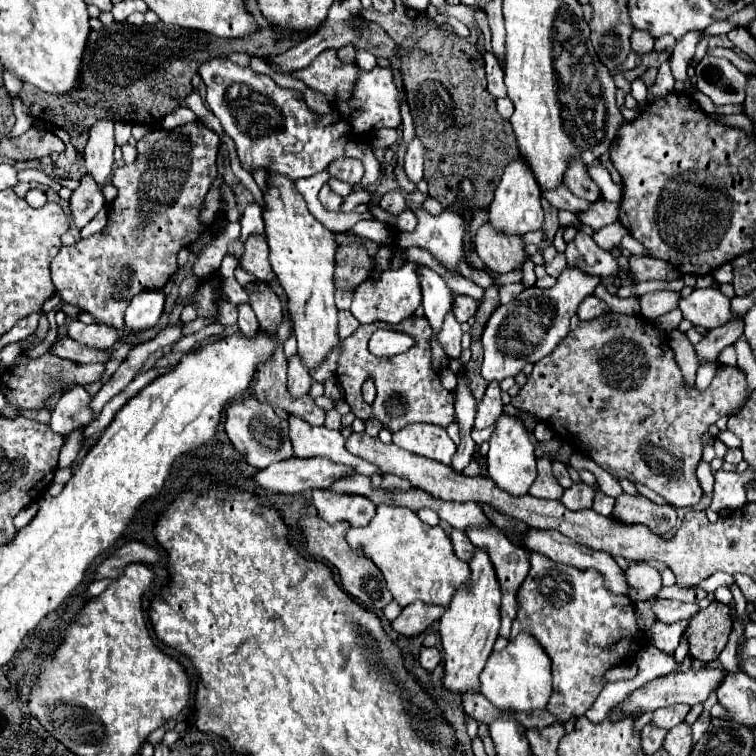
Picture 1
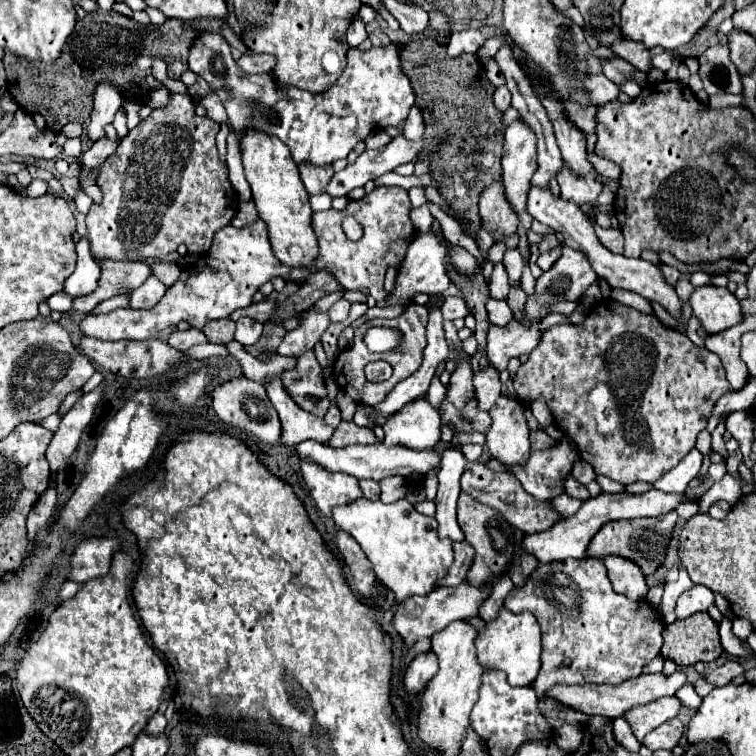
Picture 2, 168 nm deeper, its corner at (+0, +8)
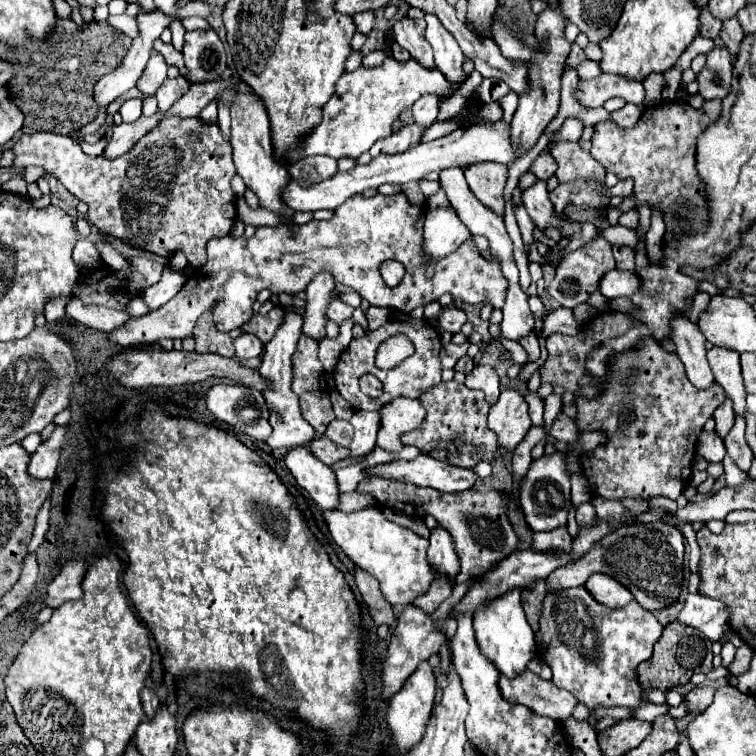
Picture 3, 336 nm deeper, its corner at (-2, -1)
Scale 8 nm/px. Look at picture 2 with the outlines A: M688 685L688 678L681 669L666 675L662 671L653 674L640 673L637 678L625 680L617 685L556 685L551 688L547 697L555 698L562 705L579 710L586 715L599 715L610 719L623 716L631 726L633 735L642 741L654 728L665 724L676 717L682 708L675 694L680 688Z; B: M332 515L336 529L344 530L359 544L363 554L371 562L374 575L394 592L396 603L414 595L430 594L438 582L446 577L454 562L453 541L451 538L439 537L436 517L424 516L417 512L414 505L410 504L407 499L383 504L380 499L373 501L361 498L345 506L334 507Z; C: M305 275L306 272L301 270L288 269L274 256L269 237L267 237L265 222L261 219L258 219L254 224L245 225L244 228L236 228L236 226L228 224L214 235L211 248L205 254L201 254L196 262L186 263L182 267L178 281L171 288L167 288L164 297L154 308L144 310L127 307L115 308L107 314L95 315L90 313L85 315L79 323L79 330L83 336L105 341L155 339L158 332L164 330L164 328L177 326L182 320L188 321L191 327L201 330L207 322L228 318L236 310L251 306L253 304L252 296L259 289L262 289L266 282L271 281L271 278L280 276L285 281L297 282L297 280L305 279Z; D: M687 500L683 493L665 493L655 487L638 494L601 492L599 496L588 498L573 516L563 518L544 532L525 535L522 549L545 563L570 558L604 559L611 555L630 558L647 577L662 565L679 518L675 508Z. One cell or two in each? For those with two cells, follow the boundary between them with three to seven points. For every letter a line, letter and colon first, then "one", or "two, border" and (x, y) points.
A: two, border (674, 696), (658, 697), (645, 704), (636, 705), (628, 709), (623, 716)
B: one
C: one
D: two, border (674, 510), (655, 516), (607, 521), (589, 541), (585, 550), (587, 556)

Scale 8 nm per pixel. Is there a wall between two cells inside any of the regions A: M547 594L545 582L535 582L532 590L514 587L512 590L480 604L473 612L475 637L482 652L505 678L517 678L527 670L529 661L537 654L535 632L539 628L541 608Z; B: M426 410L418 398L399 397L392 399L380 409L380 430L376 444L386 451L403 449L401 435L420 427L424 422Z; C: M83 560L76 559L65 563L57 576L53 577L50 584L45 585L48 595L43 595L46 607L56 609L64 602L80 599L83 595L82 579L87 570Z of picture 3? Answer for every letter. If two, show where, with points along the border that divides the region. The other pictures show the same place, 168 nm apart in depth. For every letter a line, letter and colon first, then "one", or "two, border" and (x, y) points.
A: two, border (522, 589), (520, 591), (520, 603), (525, 619), (534, 632)
B: one
C: one

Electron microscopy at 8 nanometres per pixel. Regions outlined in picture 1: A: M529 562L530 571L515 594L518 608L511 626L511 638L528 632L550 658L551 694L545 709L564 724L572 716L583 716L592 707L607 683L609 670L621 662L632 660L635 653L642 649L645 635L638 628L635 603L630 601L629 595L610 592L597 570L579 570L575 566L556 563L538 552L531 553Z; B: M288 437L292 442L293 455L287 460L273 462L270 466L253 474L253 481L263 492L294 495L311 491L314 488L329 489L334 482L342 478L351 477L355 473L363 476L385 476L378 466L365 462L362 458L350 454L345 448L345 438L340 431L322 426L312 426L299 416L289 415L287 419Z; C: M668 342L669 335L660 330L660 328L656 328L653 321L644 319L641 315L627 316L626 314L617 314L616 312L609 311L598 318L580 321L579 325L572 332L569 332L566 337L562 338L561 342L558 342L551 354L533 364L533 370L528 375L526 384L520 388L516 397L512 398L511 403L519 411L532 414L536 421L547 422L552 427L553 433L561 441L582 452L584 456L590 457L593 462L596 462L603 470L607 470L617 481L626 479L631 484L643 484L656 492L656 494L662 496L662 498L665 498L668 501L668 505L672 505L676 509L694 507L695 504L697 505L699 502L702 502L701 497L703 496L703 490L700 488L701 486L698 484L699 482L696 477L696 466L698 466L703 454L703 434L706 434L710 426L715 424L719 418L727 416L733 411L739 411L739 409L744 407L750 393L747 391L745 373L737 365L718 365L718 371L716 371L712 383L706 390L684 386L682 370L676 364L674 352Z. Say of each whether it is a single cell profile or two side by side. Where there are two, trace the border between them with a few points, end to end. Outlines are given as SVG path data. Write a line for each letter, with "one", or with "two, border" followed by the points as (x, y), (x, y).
A: one
B: two, border (292, 455), (329, 457), (333, 461), (349, 465), (355, 472)
C: one

